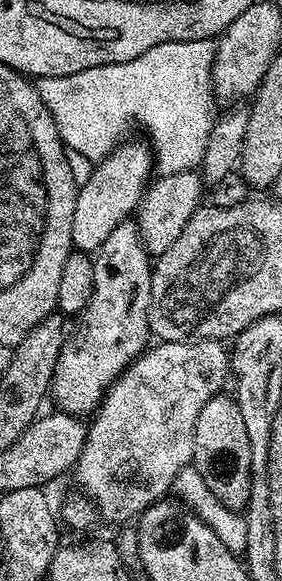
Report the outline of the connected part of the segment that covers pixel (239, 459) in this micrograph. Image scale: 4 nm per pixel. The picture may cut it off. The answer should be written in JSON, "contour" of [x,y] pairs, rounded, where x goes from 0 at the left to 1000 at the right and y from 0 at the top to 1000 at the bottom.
{"contour":[[[766,680],[713,701],[713,714],[699,714],[699,735],[684,749],[684,783],[677,785],[691,809],[727,824],[741,845],[798,866],[798,873],[837,880],[876,874],[890,850],[890,792],[883,790],[883,749],[869,744],[869,726],[855,716],[855,701],[840,701],[830,682]]]}

